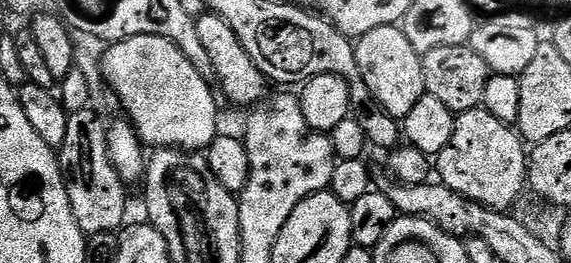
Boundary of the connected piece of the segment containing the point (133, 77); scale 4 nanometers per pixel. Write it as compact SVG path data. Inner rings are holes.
M142 35L112 43L106 50L103 75L127 110L126 118L148 148L178 147L199 153L215 140L220 130L220 108L211 86L193 69L179 46L160 35Z

